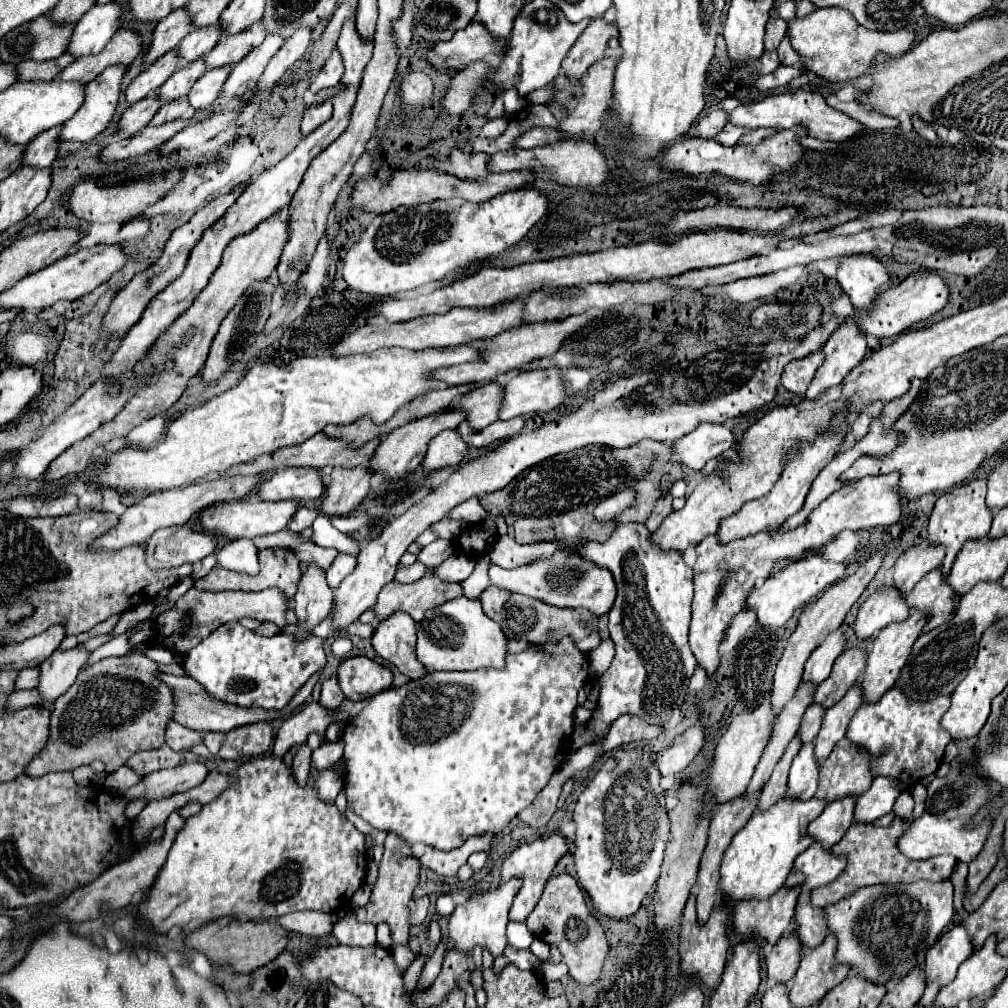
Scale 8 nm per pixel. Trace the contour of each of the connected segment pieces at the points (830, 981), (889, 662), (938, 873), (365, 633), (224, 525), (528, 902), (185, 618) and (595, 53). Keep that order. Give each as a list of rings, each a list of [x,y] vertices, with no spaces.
[[[827,934],[819,946],[803,954],[789,990],[789,1000],[795,1006],[817,1006],[833,986],[841,984],[847,978],[851,966],[839,964],[835,952],[837,938],[835,934]]]
[[[913,610],[909,614],[909,618],[905,622],[897,622],[897,624],[889,624],[885,626],[885,630],[881,630],[881,634],[877,634],[877,638],[873,640],[873,648],[867,656],[867,666],[865,666],[865,672],[863,672],[863,680],[861,680],[861,686],[863,686],[863,694],[865,694],[865,700],[871,700],[875,702],[877,698],[881,698],[891,686],[895,686],[899,674],[901,674],[901,668],[905,666],[909,654],[911,654],[911,648],[913,648],[913,642],[919,638],[919,634],[923,632],[923,626],[925,626],[925,616],[917,610]]]
[[[895,818],[887,828],[853,824],[845,832],[845,836],[831,848],[833,854],[845,854],[847,856],[847,866],[835,882],[831,882],[829,886],[821,886],[821,888],[813,890],[813,904],[821,906],[821,908],[835,904],[835,902],[855,894],[863,886],[907,884],[907,882],[919,882],[919,880],[931,880],[931,882],[949,880],[949,876],[953,874],[953,870],[957,866],[957,860],[953,856],[935,856],[929,860],[905,858],[897,848],[897,840],[903,836],[903,832],[905,832],[905,820],[903,818]]]
[[[357,620],[357,622],[353,622],[345,628],[345,634],[355,634],[355,636],[361,636],[361,638],[369,638],[369,634],[373,634],[373,626],[375,626],[375,622],[373,624],[363,624],[361,620]]]
[[[243,498],[243,500],[213,504],[201,512],[199,520],[201,520],[203,530],[207,530],[207,532],[225,534],[229,538],[255,538],[255,536],[265,536],[265,534],[275,534],[275,532],[285,530],[289,520],[295,516],[297,508],[299,508],[297,500],[265,502],[265,500],[257,500],[257,498]]]
[[[551,834],[547,840],[535,840],[531,844],[525,844],[525,846],[519,846],[505,862],[503,862],[503,876],[501,876],[501,882],[507,882],[507,878],[523,878],[523,886],[521,890],[517,892],[515,900],[513,900],[513,906],[511,906],[511,912],[509,912],[509,920],[515,920],[515,922],[523,922],[527,916],[529,916],[529,910],[533,910],[533,906],[537,904],[537,898],[541,896],[541,890],[545,886],[545,882],[549,880],[555,864],[559,862],[561,856],[565,856],[569,850],[569,842],[563,834]]]
[[[191,588],[185,592],[177,604],[163,612],[159,622],[175,622],[175,652],[185,654],[197,642],[201,642],[209,632],[213,632],[217,626],[241,618],[253,618],[253,620],[271,620],[279,628],[285,626],[285,612],[289,610],[287,596],[279,588],[267,588],[261,592],[241,592],[241,590],[221,590],[221,592],[211,592],[211,590],[197,590]]]
[[[601,18],[589,22],[589,26],[577,38],[577,42],[573,44],[573,48],[569,50],[567,58],[561,64],[565,76],[569,80],[571,78],[579,80],[593,62],[603,58],[605,48],[607,48],[607,40],[611,36],[617,36],[617,28],[615,26],[605,24]]]

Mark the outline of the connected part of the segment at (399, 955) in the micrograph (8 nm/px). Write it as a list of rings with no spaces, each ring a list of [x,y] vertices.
[[[398,946],[392,954],[397,967],[402,972],[405,971],[416,958],[415,954],[410,950],[408,946]]]

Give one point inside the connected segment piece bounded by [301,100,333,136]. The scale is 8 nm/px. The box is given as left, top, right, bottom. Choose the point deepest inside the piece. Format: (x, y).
(312, 117)

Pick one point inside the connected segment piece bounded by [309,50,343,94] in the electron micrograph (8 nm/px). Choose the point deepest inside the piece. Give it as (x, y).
(330, 74)

